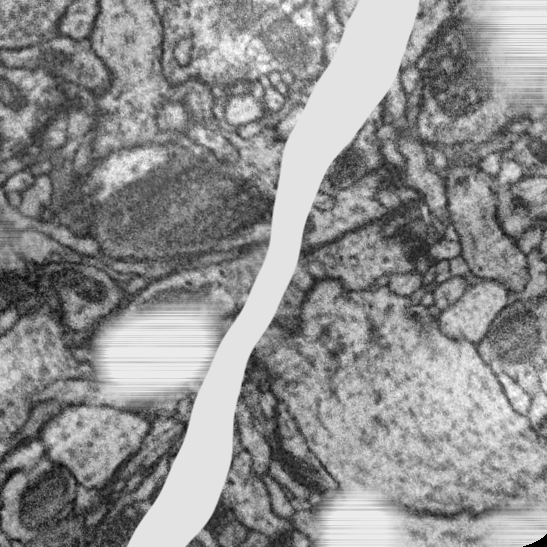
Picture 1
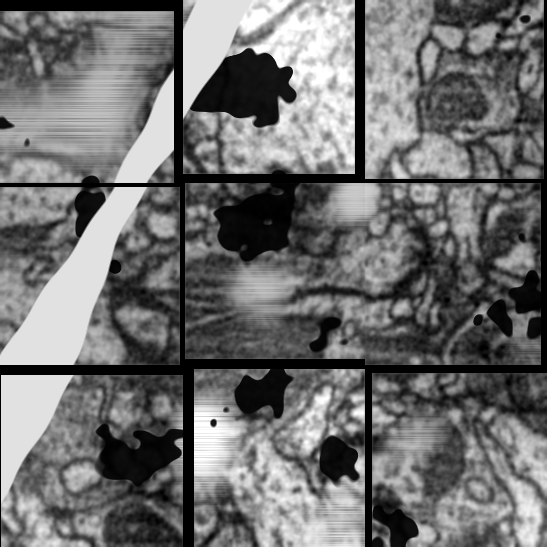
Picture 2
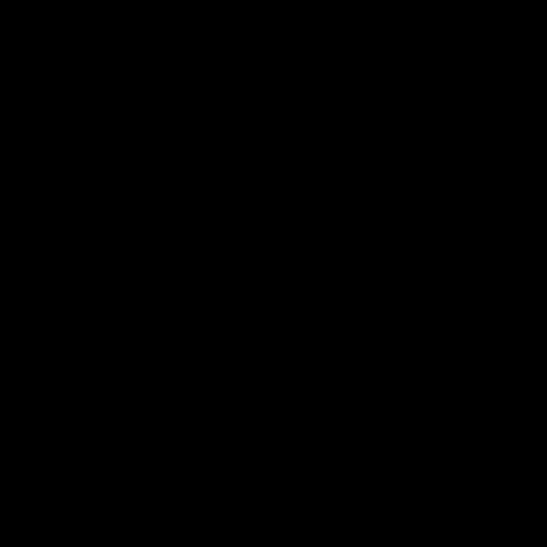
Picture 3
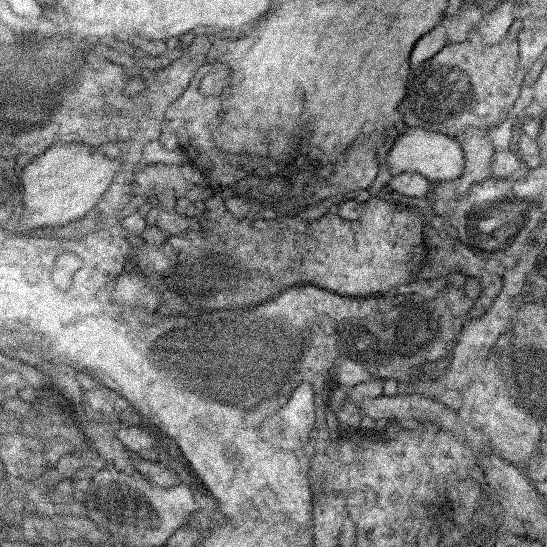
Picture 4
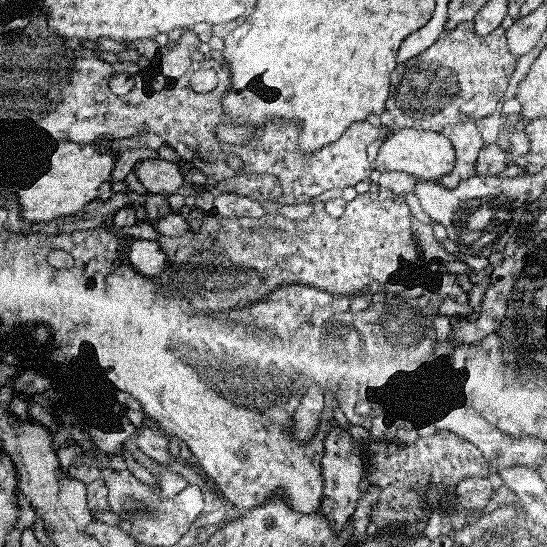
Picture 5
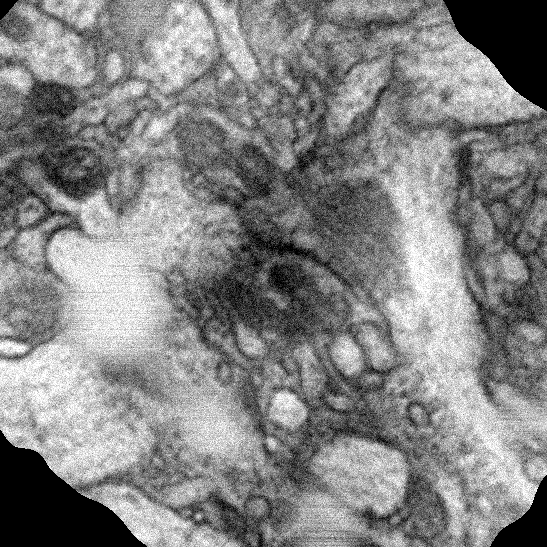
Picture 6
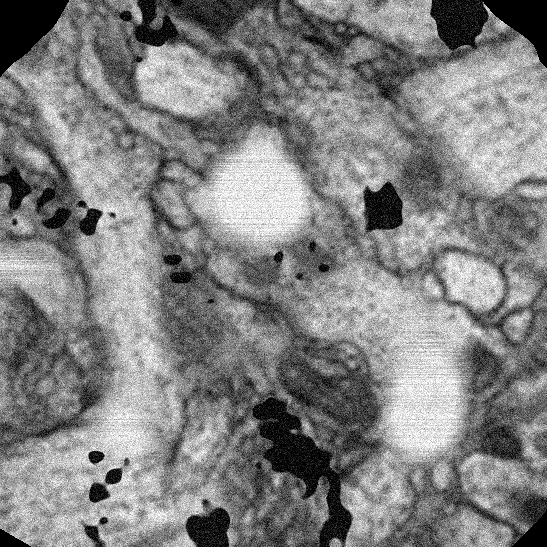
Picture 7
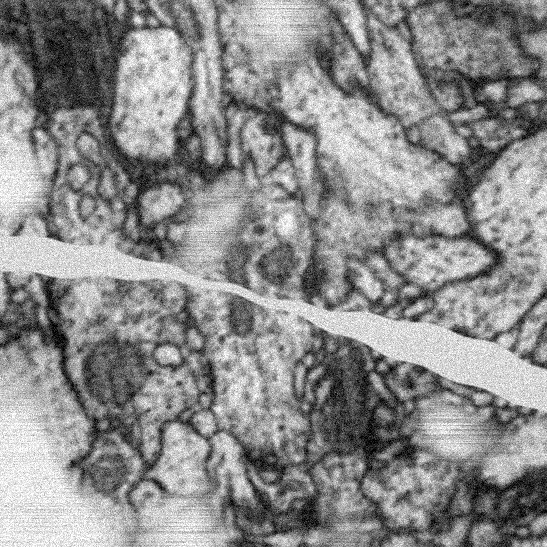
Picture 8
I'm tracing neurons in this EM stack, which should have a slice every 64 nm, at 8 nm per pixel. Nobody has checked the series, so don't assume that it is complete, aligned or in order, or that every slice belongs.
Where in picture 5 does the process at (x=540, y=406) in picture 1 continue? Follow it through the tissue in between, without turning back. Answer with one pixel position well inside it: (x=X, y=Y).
(x=463, y=8)

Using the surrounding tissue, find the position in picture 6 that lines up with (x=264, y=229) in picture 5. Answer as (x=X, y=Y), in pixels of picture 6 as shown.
(x=244, y=304)

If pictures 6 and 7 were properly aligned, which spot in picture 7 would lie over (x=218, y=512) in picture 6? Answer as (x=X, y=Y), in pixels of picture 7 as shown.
(x=320, y=33)

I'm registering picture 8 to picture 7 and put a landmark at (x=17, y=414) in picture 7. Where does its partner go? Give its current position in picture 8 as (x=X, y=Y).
(x=523, y=105)

